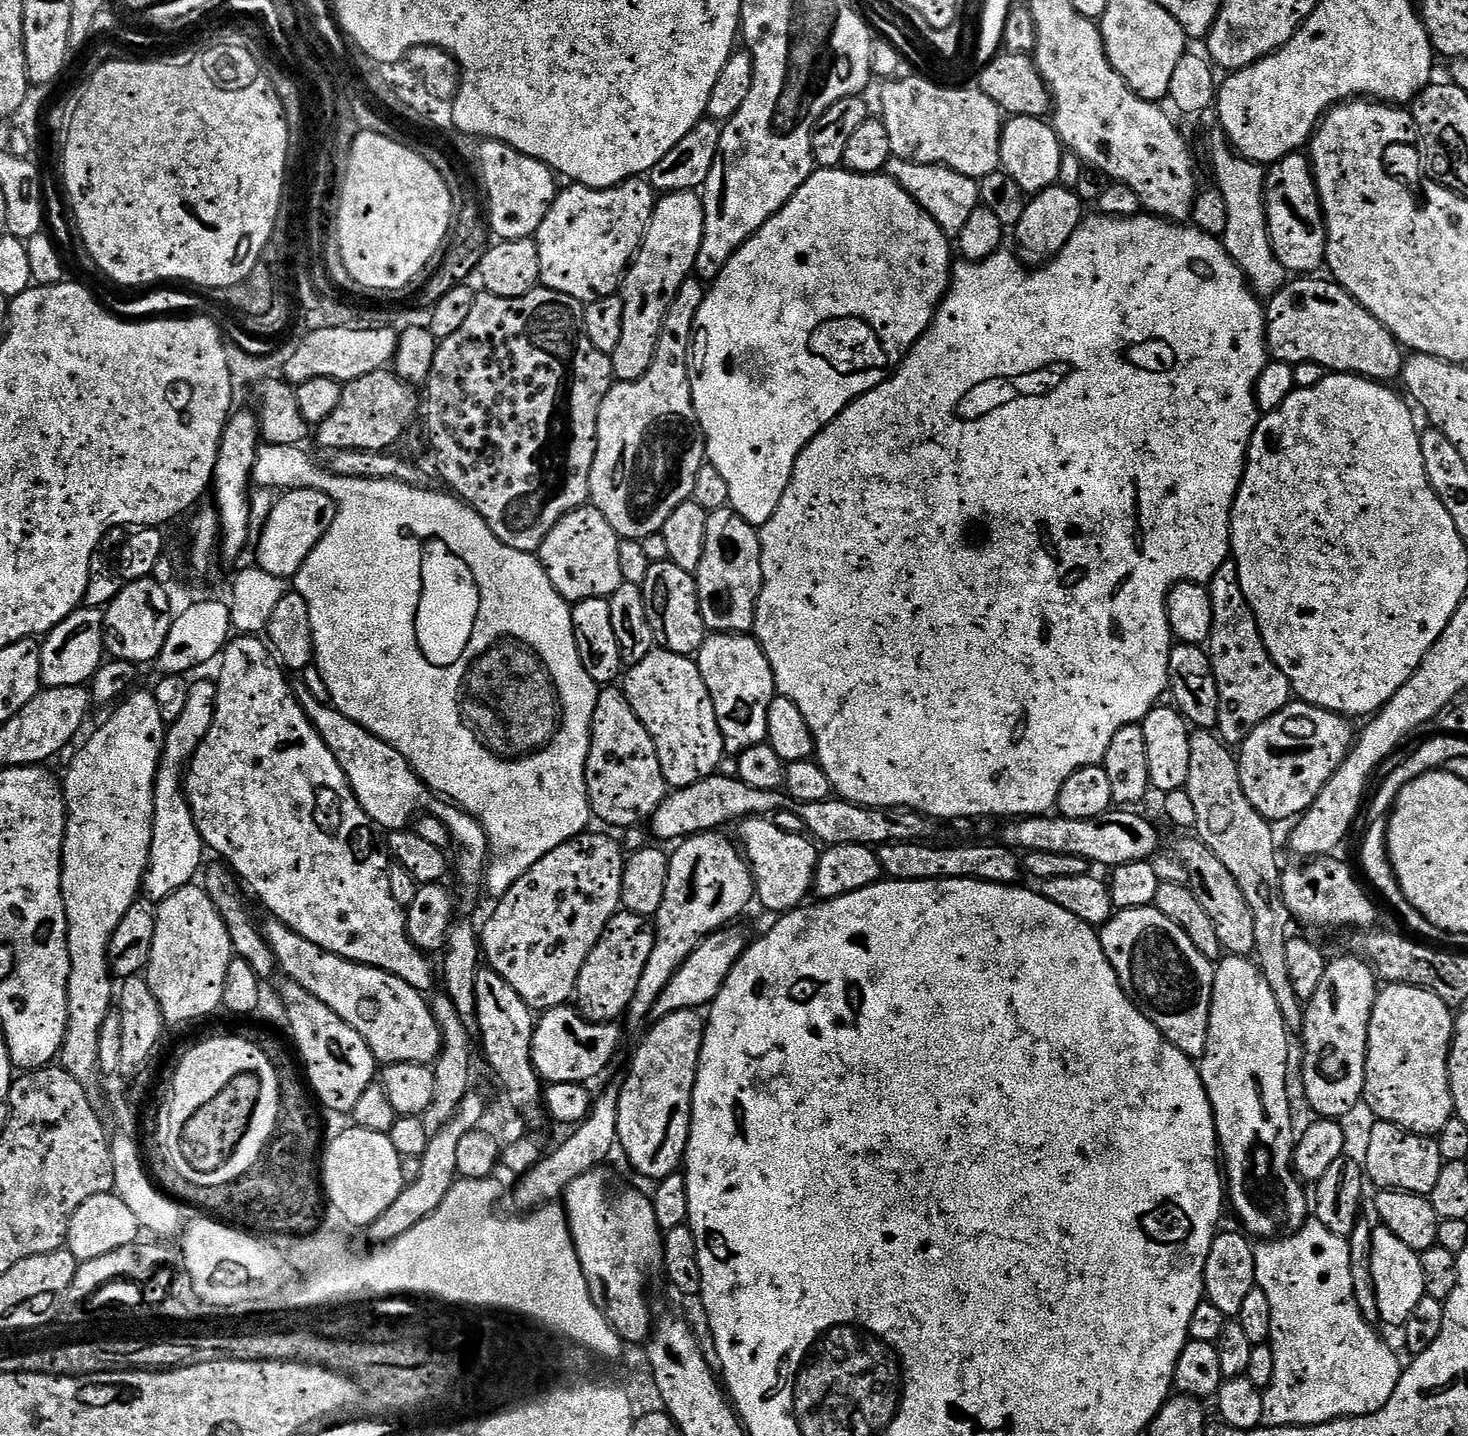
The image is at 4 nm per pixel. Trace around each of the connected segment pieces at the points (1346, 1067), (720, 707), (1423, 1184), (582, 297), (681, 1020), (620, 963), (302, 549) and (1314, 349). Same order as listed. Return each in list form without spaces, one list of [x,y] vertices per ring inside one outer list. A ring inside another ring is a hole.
[[[1343,954],[1335,960],[1329,959],[1328,971],[1334,974],[1340,984],[1325,982],[1314,990],[1314,998],[1306,1001],[1304,1009],[1304,1096],[1310,1107],[1320,1118],[1345,1118],[1356,1107],[1361,1107],[1364,1099],[1364,1079],[1366,1078],[1366,1054],[1368,1053],[1368,1023],[1378,991],[1378,977],[1369,970],[1368,964],[1358,956]]]
[[[713,632],[705,635],[694,659],[714,702],[725,753],[739,754],[750,750],[750,746],[765,743],[768,739],[768,711],[778,693],[774,670],[758,641],[748,634]]]
[[[1383,1122],[1373,1123],[1373,1128],[1368,1132],[1368,1149],[1362,1155],[1362,1163],[1369,1181],[1372,1180],[1380,1190],[1391,1190],[1393,1192],[1409,1192],[1419,1196],[1431,1197],[1434,1186],[1438,1183],[1438,1174],[1442,1174],[1442,1166],[1445,1160],[1439,1153],[1437,1141],[1431,1136],[1420,1136],[1417,1132],[1407,1132],[1406,1129],[1396,1124]]]
[[[644,178],[624,180],[615,188],[588,188],[584,184],[574,183],[564,187],[557,191],[556,201],[550,206],[546,218],[542,218],[542,226],[538,226],[534,237],[538,246],[540,284],[550,290],[558,290],[558,294],[570,294],[570,298],[583,305],[598,298],[615,296],[621,287],[624,273],[628,271],[640,250],[640,243],[644,241],[644,231],[656,208],[657,193]]]
[[[683,1008],[666,1018],[655,1021],[643,1033],[644,1041],[641,1042],[640,1049],[632,1056],[628,1077],[625,1078],[624,1084],[619,1085],[618,1144],[622,1152],[624,1148],[633,1170],[638,1175],[652,1180],[651,1182],[665,1180],[671,1172],[677,1171],[684,1163],[692,1125],[692,1091],[700,1065],[705,1027],[705,1017],[699,1011],[690,1008]]]
[[[623,910],[617,912],[602,938],[598,938],[594,950],[590,950],[578,974],[574,1004],[587,1020],[595,1024],[610,1024],[619,1021],[627,1013],[655,941],[656,930],[649,917]]]
[[[294,488],[285,491],[273,506],[269,521],[266,522],[265,528],[259,534],[257,546],[256,543],[254,546],[256,560],[260,563],[259,571],[274,574],[274,578],[282,578],[286,582],[291,581],[300,573],[300,567],[306,562],[306,558],[310,558],[310,554],[318,546],[318,542],[327,534],[335,517],[336,502],[330,498],[330,494],[322,494],[322,490],[313,488]]]
[[[1296,278],[1284,285],[1278,295],[1271,297],[1266,304],[1268,321],[1268,351],[1272,360],[1281,360],[1290,365],[1302,362],[1318,362],[1332,374],[1355,374],[1377,382],[1392,382],[1401,375],[1406,359],[1405,349],[1396,337],[1374,318],[1345,288],[1331,279]]]

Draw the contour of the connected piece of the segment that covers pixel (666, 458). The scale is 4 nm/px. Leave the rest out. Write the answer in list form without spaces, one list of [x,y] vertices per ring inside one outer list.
[[[690,278],[686,282],[682,282],[682,286],[678,290],[674,302],[670,302],[670,310],[662,322],[662,334],[658,338],[658,346],[654,354],[654,362],[650,362],[650,370],[646,370],[646,374],[637,380],[622,380],[613,383],[612,389],[606,394],[606,398],[602,398],[602,406],[598,410],[598,438],[596,439],[594,466],[590,470],[590,490],[588,491],[590,504],[591,507],[597,508],[604,515],[606,522],[610,522],[610,526],[616,531],[616,535],[625,540],[641,541],[646,539],[647,536],[663,533],[666,518],[670,518],[670,514],[674,514],[674,510],[678,510],[678,506],[682,506],[692,498],[694,478],[698,478],[698,470],[706,462],[704,432],[700,428],[696,411],[692,405],[692,373],[690,371],[692,338],[696,334],[696,315],[698,314],[698,306],[702,306],[704,301],[705,291],[705,281],[699,278]]]

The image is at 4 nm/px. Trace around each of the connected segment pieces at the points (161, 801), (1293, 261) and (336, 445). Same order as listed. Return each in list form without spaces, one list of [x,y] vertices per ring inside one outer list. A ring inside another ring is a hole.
[[[212,678],[210,680],[193,679],[183,713],[178,718],[178,722],[167,725],[164,734],[164,752],[160,756],[154,788],[152,846],[142,889],[143,895],[153,902],[165,900],[178,889],[193,883],[205,863],[206,845],[194,822],[194,814],[188,805],[188,795],[184,793],[184,778],[193,754],[206,738],[206,734],[210,734],[210,726],[214,722],[215,713],[216,680]]]
[[[1304,154],[1284,156],[1267,169],[1264,178],[1264,205],[1266,222],[1276,260],[1290,274],[1312,274],[1325,263],[1328,254],[1328,223],[1324,220],[1324,208],[1320,205],[1320,191],[1316,188],[1316,175],[1312,172],[1309,157]]]
[[[388,368],[374,370],[374,374],[362,374],[362,378],[347,381],[342,387],[342,398],[326,422],[315,429],[314,440],[329,453],[342,450],[374,450],[387,452],[395,449],[404,431],[418,416],[417,389]]]

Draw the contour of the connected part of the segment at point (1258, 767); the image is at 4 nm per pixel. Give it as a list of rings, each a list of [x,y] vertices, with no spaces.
[[[1289,702],[1262,726],[1258,726],[1238,748],[1240,781],[1246,798],[1270,822],[1299,817],[1312,807],[1354,743],[1354,728],[1347,719],[1325,708]]]

